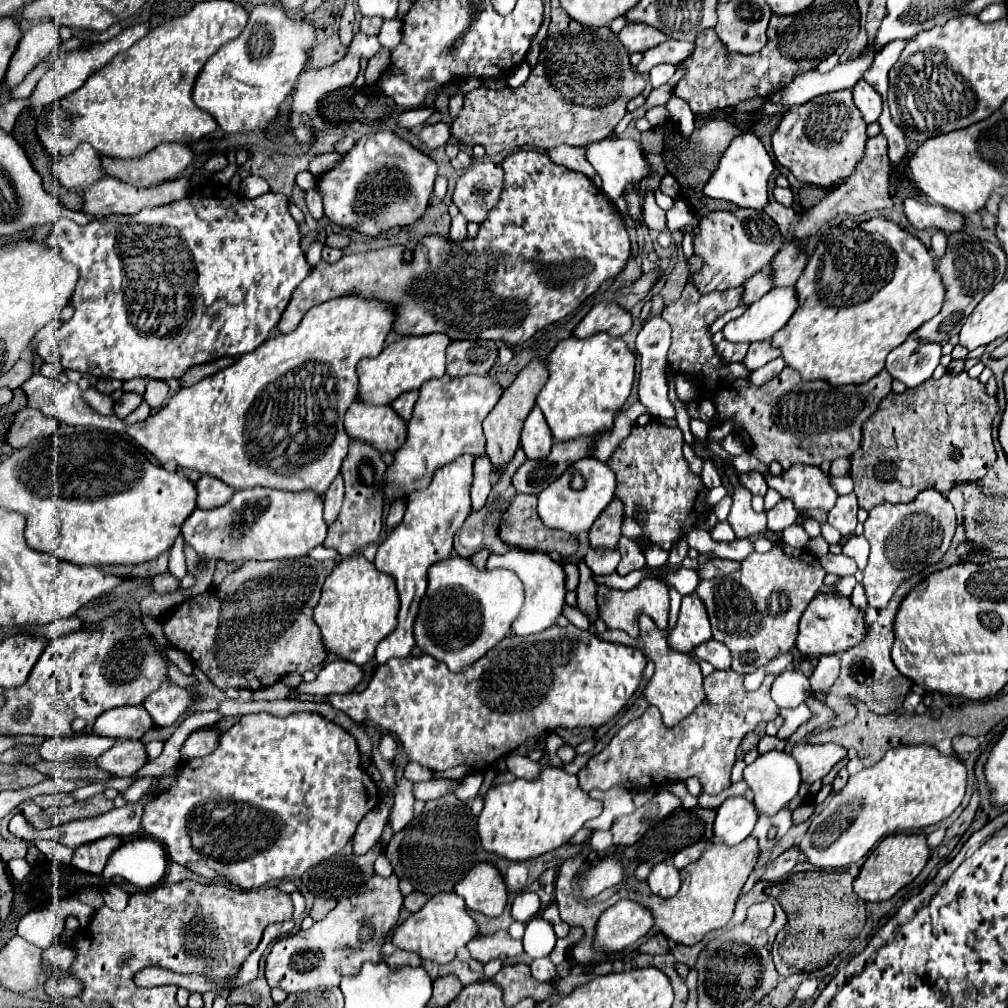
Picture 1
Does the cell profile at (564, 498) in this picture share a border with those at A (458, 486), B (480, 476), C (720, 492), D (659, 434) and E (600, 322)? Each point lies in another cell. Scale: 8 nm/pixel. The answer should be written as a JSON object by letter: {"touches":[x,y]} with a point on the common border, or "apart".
{"A":"apart","B":"apart","C":"apart","D":{"touches":[615,478]},"E":"apart"}

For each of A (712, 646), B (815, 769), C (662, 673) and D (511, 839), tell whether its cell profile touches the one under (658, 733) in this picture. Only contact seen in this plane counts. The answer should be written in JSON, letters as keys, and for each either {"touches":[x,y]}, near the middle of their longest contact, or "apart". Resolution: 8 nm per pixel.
{"A":{"touches":[722,669]},"B":"apart","C":{"touches":[684,717]},"D":{"touches":[579,785]}}

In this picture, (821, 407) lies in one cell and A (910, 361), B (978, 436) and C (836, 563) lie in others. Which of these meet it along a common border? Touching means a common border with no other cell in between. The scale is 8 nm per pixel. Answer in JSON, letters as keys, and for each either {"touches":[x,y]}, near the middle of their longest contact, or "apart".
{"A":{"touches":[889,373]},"B":{"touches":[865,420]},"C":"apart"}

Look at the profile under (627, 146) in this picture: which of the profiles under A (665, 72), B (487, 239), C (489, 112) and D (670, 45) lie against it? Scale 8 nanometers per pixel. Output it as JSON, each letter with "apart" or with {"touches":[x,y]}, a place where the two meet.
{"A":"apart","B":{"touches":[605,196]},"C":{"touches":[598,140]},"D":"apart"}

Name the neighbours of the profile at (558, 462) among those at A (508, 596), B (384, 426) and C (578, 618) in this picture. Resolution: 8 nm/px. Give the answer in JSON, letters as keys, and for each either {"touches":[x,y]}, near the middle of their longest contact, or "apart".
{"A":"apart","B":"apart","C":"apart"}

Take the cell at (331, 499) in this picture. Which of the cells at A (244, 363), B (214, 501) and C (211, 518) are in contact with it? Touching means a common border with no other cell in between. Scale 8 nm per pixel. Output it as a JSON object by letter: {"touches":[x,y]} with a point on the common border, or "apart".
{"A":{"touches":[330,485]},"B":"apart","C":{"touches":[322,512]}}

